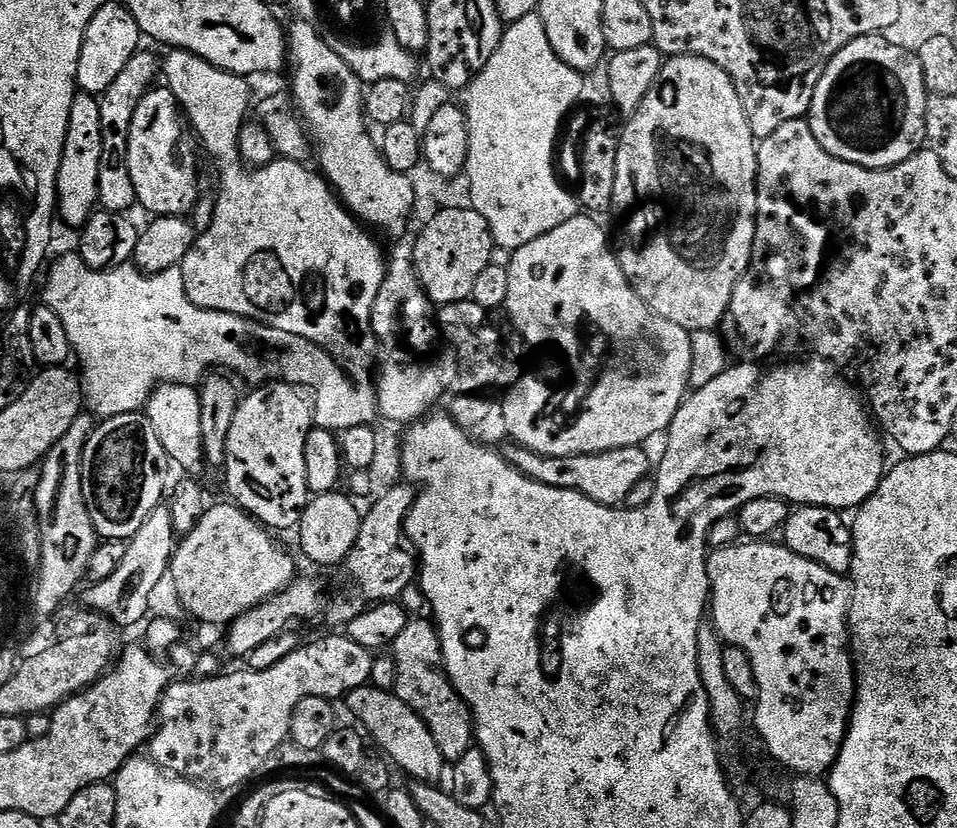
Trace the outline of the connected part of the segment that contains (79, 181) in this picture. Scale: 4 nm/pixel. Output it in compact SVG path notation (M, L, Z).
M77 91L74 102L70 106L70 122L66 126L66 142L64 153L60 159L58 182L56 183L56 207L59 219L64 219L75 230L83 229L92 213L98 208L98 162L102 162L102 110L100 100L89 92Z

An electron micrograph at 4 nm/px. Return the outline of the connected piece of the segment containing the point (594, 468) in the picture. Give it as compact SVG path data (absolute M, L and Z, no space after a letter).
M509 443L502 455L508 463L514 465L526 478L554 486L558 490L574 490L586 498L611 508L624 504L626 494L638 486L638 482L649 479L654 464L648 461L643 447L619 448L598 454L570 454L569 456L543 456L519 444Z

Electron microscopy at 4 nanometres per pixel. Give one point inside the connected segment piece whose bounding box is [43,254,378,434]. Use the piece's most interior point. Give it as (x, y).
(132, 332)

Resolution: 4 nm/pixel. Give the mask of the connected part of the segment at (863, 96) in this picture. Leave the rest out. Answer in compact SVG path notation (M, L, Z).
M880 34L860 36L856 40L851 40L845 48L841 48L840 53L826 66L826 70L814 90L814 98L806 119L808 125L812 128L814 138L818 138L820 145L830 154L834 154L834 158L842 158L846 162L857 164L863 168L893 168L902 162L906 162L915 152L921 151L922 145L925 143L926 102L929 95L930 93L922 74L922 62L915 51L899 48L897 44L891 44L890 41L884 39L883 35Z

